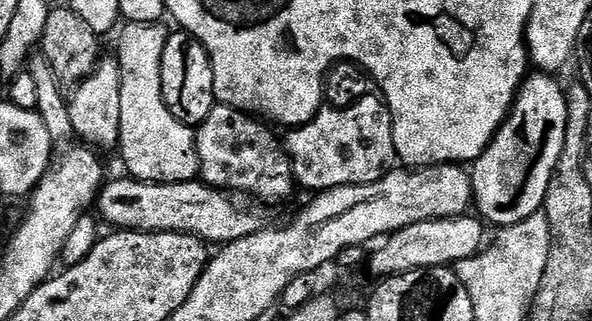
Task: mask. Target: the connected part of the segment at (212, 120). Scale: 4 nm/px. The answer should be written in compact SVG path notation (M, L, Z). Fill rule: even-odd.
M217 104L195 129L196 153L200 159L199 179L212 188L243 194L268 206L286 199L292 191L297 191L298 185L292 174L288 149L281 137L279 140L271 130L263 119Z

